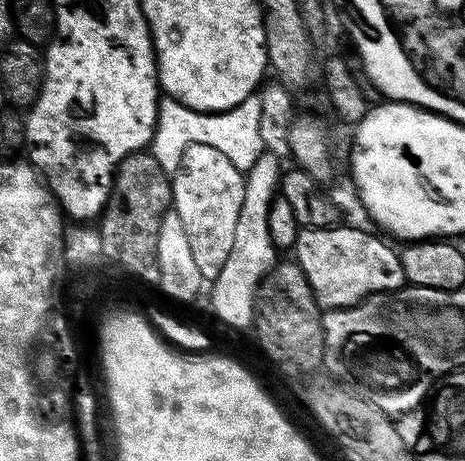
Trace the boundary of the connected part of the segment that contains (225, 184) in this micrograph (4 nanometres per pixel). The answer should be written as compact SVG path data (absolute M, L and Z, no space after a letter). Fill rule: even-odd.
M190 144L180 157L180 167L171 175L171 205L182 220L182 228L186 228L198 272L206 280L216 278L226 256L230 256L234 228L238 228L238 212L242 212L244 179L242 171L234 168L218 148L210 148L210 144Z

